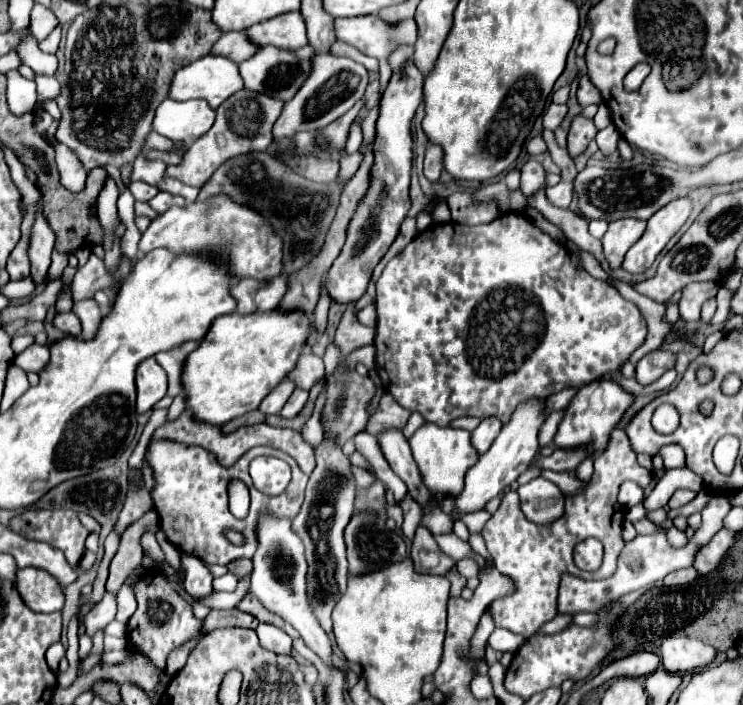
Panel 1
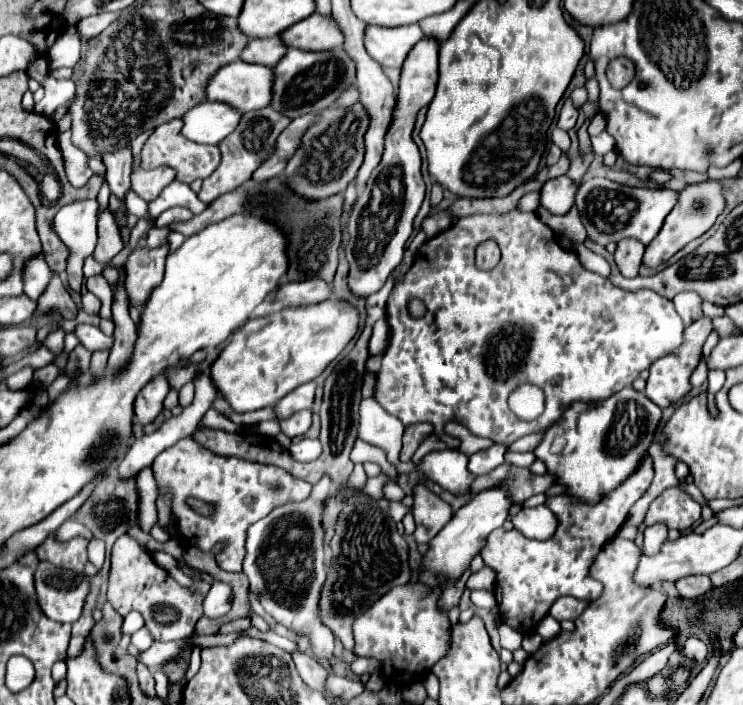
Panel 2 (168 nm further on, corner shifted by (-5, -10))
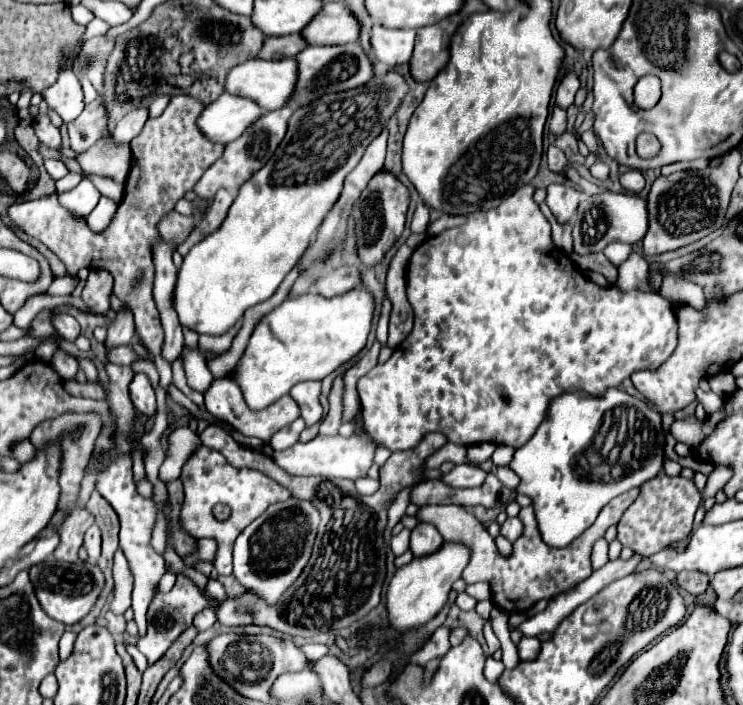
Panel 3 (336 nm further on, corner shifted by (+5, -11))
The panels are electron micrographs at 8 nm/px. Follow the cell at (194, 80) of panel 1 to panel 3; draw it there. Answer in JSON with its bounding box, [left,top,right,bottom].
[226,58,298,110]

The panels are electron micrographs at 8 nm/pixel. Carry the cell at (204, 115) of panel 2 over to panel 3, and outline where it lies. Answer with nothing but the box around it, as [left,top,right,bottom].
[198,94,266,144]

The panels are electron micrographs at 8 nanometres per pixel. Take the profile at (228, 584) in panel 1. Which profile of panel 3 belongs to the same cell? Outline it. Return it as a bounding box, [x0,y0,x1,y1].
[192,608,216,632]

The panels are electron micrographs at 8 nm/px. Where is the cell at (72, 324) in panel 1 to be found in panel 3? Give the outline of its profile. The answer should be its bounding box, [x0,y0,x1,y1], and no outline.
[106,346,138,366]

